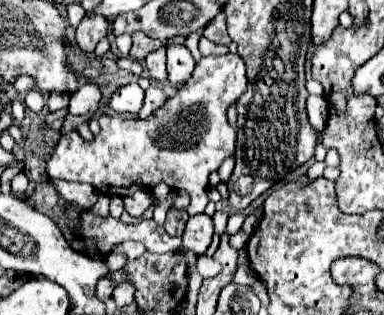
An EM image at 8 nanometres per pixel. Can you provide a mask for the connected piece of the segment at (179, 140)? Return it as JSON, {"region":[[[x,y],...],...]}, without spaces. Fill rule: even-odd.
{"region":[[[228,53],[228,55],[222,55],[222,57],[202,57],[202,59],[200,59],[200,61],[196,63],[196,69],[194,69],[194,73],[192,73],[192,77],[190,77],[190,79],[188,79],[188,81],[186,81],[186,83],[184,83],[184,85],[182,85],[180,89],[178,89],[178,93],[176,93],[174,97],[170,97],[170,99],[168,99],[168,101],[166,101],[166,103],[164,103],[162,107],[158,107],[158,109],[156,109],[156,111],[154,111],[154,113],[152,113],[152,115],[150,115],[148,119],[138,119],[138,117],[130,117],[130,115],[102,115],[102,117],[100,117],[100,121],[98,121],[102,129],[100,129],[100,133],[98,133],[98,135],[96,135],[96,137],[94,137],[92,141],[86,141],[86,139],[82,139],[82,137],[80,137],[80,135],[78,135],[76,131],[70,131],[70,133],[66,133],[66,135],[62,135],[62,139],[60,139],[60,143],[56,145],[56,151],[54,151],[54,155],[50,157],[50,171],[48,171],[48,175],[50,175],[50,179],[64,179],[64,181],[80,181],[80,183],[90,183],[90,185],[92,185],[92,187],[94,187],[96,191],[100,191],[100,193],[108,193],[108,195],[132,195],[134,191],[140,191],[140,189],[144,189],[144,191],[150,191],[150,189],[154,187],[154,183],[160,183],[160,181],[164,181],[164,183],[166,183],[166,185],[168,185],[170,189],[182,189],[182,191],[186,191],[186,193],[188,193],[188,195],[192,197],[192,201],[190,201],[190,207],[188,207],[188,213],[190,213],[190,215],[198,215],[198,213],[202,213],[202,211],[204,211],[204,207],[208,205],[208,195],[206,195],[206,187],[208,187],[208,175],[210,175],[212,171],[216,171],[216,169],[220,167],[220,163],[222,163],[222,161],[224,161],[226,157],[230,157],[230,155],[234,155],[234,143],[236,143],[236,131],[234,131],[234,129],[232,129],[232,127],[228,125],[228,119],[226,119],[226,111],[228,111],[228,107],[230,107],[230,105],[234,105],[234,103],[236,103],[236,101],[240,99],[240,95],[244,93],[244,89],[247,88],[247,85],[248,85],[248,78],[246,74],[246,67],[244,67],[244,61],[242,61],[242,59],[238,57],[238,55],[234,55],[234,53]],[[128,117],[130,117],[130,119],[134,119],[134,141],[128,141]]]}

